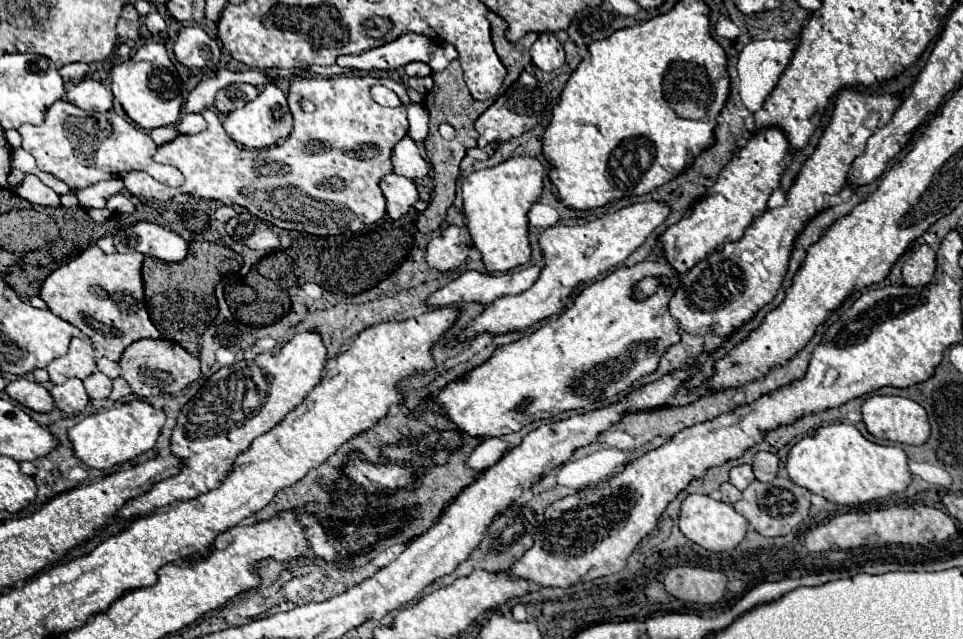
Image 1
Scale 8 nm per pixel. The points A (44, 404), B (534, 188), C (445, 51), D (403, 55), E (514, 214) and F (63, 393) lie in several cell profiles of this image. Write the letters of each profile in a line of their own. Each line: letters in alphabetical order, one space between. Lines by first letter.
A
B E
C
D
F

